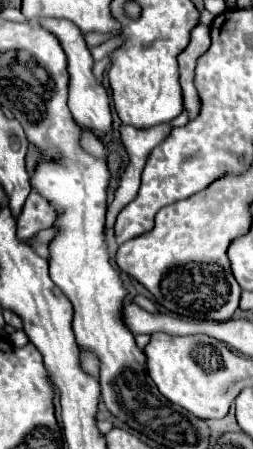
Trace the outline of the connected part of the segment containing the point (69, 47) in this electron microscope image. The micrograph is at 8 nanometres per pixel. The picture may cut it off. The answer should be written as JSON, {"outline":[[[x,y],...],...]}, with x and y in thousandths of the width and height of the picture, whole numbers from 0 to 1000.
{"outline":[[[182,40],[182,45],[150,45],[150,53],[182,67],[198,67],[245,98],[261,125],[269,125],[269,160],[277,160],[277,218],[269,218],[269,236],[292,254],[292,267],[308,276],[324,276],[332,285],[348,285],[372,303],[387,307],[419,307],[443,294],[443,249],[435,249],[435,223],[427,223],[427,205],[419,196],[379,178],[379,169],[364,165],[364,147],[372,147],[372,129],[332,94],[324,71],[269,45],[221,45],[221,40]]]}

